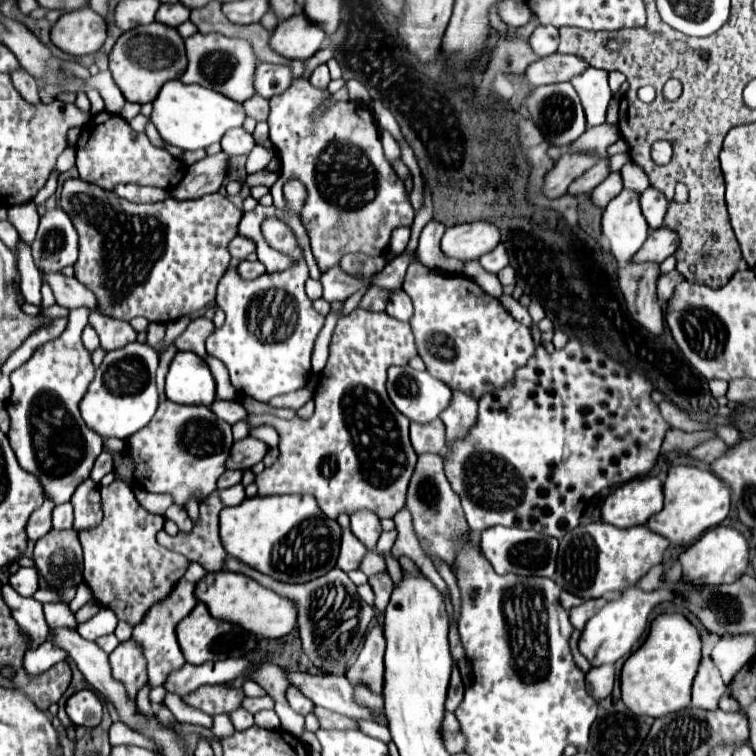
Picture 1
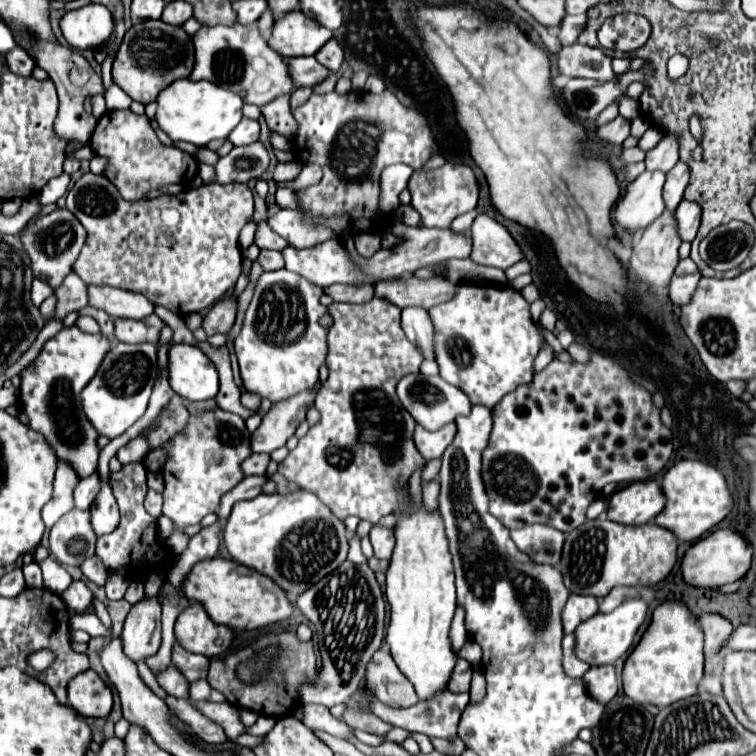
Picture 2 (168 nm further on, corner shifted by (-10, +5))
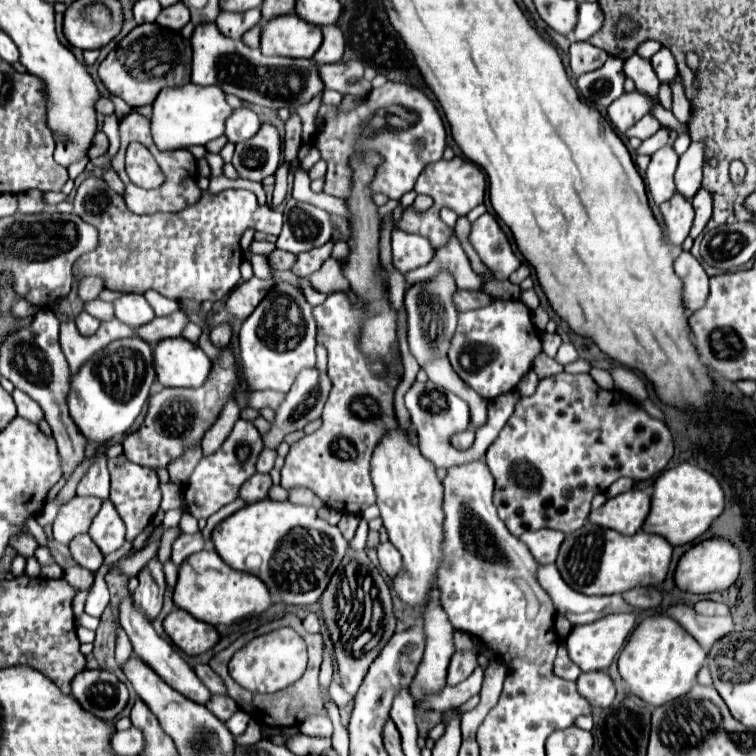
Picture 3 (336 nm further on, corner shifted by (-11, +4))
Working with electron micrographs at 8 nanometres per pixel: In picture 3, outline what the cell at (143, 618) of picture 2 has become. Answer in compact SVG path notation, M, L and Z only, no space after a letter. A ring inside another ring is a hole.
M152 558L138 574L140 586L134 592L134 606L144 612L144 616L152 622L156 620L156 616L162 610L162 600L164 600L164 590L166 590L166 582L164 582L164 572L162 572L162 564L158 562L158 558Z

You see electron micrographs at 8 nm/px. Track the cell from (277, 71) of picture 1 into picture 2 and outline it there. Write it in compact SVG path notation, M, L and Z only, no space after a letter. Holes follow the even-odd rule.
M295 57L295 59L289 59L287 63L291 67L291 75L297 87L319 85L331 75L331 71L327 71L321 63L317 63L315 57Z

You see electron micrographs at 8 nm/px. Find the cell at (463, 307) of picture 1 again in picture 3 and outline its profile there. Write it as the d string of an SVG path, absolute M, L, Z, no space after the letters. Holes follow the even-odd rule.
M492 300L488 306L458 314L458 328L452 336L448 358L454 372L472 390L476 390L484 400L492 400L516 390L540 350L540 336L526 304L520 300Z

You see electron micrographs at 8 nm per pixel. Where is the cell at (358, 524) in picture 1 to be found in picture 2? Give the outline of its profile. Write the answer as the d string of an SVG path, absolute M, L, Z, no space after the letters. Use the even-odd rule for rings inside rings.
M375 525L371 529L369 537L371 537L371 545L373 545L373 551L375 551L375 557L377 559L391 559L391 553L393 553L393 547L395 547L393 531Z

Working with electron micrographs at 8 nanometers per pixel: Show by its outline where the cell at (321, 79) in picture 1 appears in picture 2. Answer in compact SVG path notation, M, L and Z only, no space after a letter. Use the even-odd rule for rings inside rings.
M329 39L329 41L321 47L321 51L315 55L315 59L317 59L321 65L325 65L329 71L337 73L339 67L341 67L341 63L343 63L343 49L339 47L337 39Z

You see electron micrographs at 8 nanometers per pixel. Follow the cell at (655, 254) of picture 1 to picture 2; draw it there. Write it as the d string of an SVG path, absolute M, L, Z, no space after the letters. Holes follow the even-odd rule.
M683 199L675 211L677 225L679 225L679 235L683 241L693 241L701 223L701 205L695 201Z

